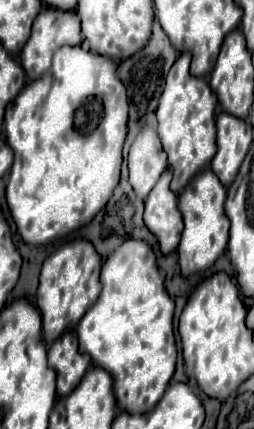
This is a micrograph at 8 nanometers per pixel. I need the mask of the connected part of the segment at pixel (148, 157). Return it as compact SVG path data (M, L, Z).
M143 126L143 130L137 134L137 138L129 150L129 184L141 200L145 200L149 196L149 192L157 184L159 176L167 170L167 166L169 164L165 158L165 150L161 150L161 142L159 142L155 130L151 126Z

